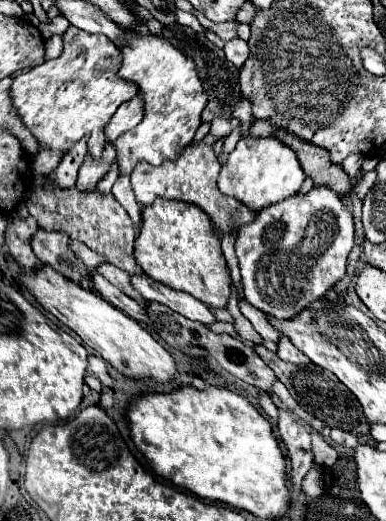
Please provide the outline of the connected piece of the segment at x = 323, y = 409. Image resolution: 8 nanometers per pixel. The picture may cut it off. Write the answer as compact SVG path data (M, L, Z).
M262 344L254 348L256 354L274 370L276 378L288 388L288 392L292 394L292 398L308 412L312 414L314 418L322 420L326 426L330 428L340 428L340 430L346 430L346 432L352 432L352 434L368 434L370 426L368 426L368 420L362 412L362 406L358 406L358 400L356 396L352 396L352 392L348 392L348 388L328 370L322 370L320 366L316 364L308 364L308 366L294 366L294 364L288 364L284 360L280 360L274 352L266 350Z

